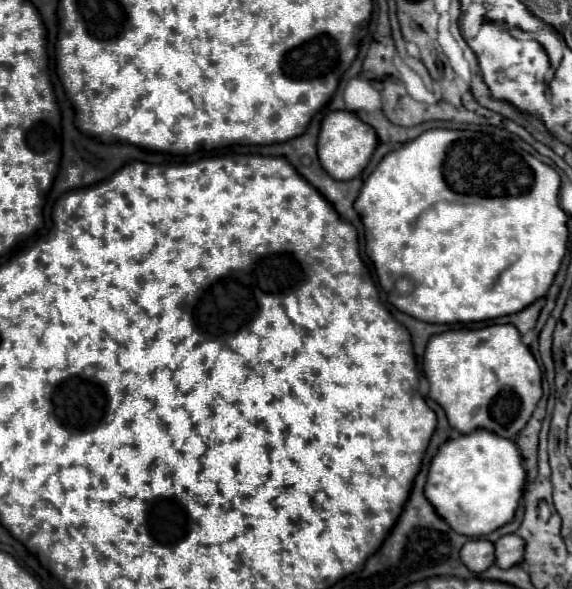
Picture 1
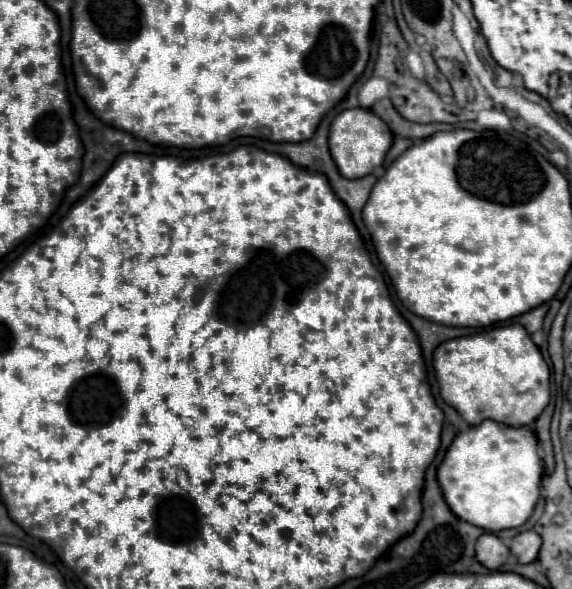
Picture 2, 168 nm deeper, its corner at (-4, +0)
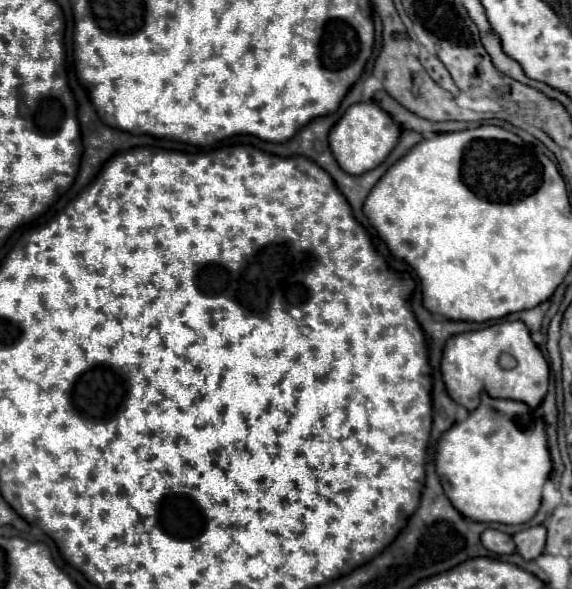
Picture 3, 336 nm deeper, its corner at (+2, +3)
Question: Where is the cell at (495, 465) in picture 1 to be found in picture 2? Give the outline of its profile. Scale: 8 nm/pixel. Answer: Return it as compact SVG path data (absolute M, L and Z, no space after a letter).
M485 420L457 434L437 470L451 512L489 532L523 526L541 496L543 460L537 454L537 444L531 426L513 428L495 420Z

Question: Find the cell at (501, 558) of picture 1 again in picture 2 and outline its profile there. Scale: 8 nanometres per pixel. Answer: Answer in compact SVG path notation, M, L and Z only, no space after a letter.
M527 530L517 534L511 540L511 554L521 562L521 564L531 564L541 550L541 536L535 530Z

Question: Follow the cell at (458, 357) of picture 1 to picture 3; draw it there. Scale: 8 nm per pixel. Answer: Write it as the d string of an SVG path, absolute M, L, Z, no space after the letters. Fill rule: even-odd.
M501 321L485 329L453 335L443 349L441 377L447 395L467 411L477 409L483 391L493 399L513 399L537 407L549 389L549 365L521 321ZM503 353L513 355L517 367L503 369L497 361Z

